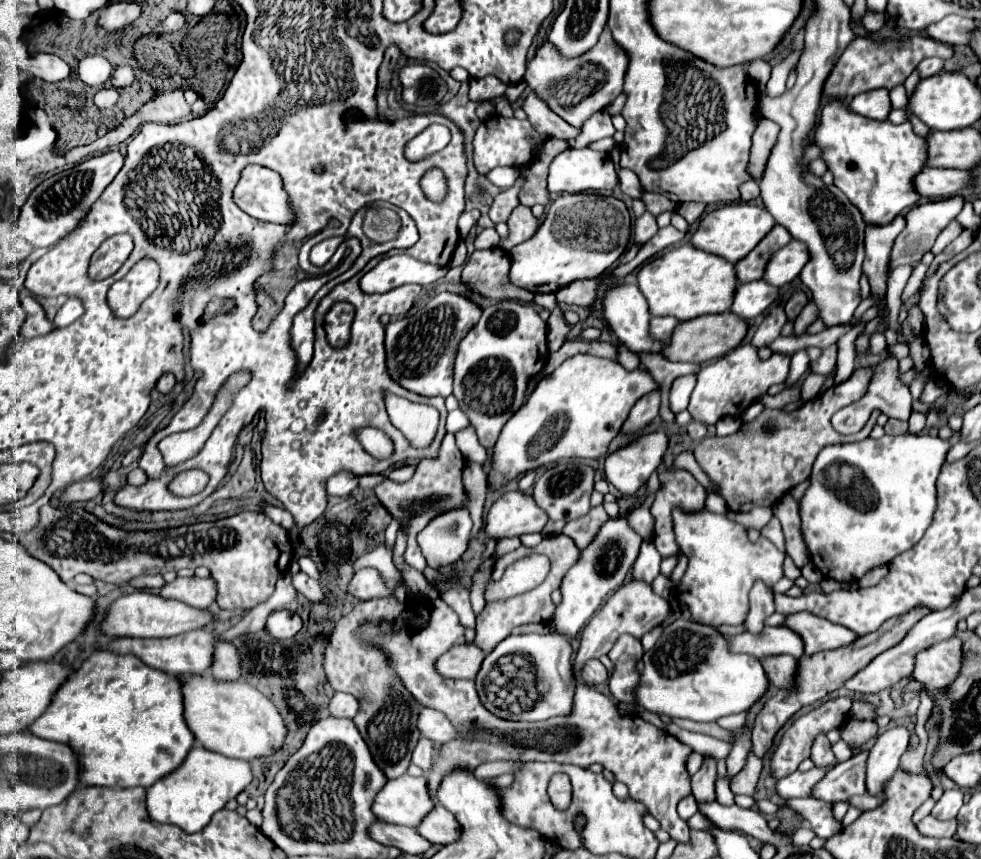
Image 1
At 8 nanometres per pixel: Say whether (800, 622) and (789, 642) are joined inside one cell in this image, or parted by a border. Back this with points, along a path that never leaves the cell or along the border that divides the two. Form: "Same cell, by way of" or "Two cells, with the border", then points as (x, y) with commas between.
Two cells, with the border (782, 625), (783, 627), (789, 628), (792, 632), (796, 632), (796, 634), (800, 636), (802, 642), (804, 643), (804, 655)

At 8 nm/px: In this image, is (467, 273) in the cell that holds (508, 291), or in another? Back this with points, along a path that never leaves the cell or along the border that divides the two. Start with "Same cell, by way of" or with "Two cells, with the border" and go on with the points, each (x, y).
Same cell, by way of (488, 276)

